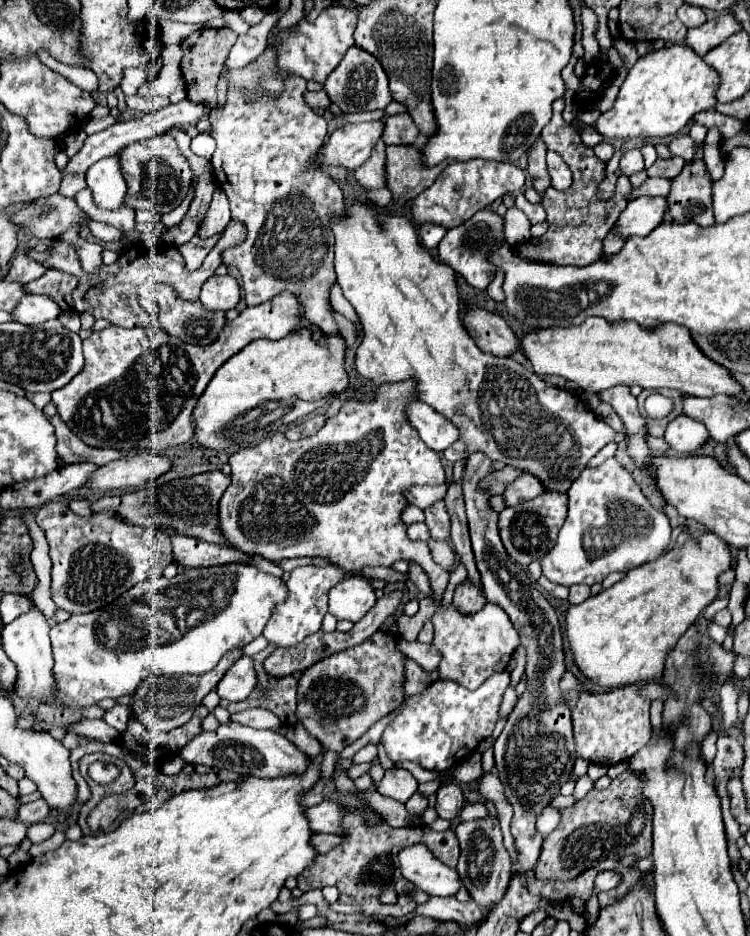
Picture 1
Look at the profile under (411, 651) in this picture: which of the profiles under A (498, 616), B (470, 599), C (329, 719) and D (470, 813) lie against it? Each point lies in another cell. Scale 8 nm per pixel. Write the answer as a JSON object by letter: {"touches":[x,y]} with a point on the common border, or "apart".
{"A":{"touches":[439,651]},"B":"apart","C":{"touches":[400,649]},"D":"apart"}

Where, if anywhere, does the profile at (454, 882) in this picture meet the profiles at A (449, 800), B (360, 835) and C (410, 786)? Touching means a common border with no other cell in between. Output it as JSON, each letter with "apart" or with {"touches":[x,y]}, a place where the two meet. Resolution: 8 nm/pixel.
{"A":"apart","B":{"touches":[430,854]},"C":"apart"}

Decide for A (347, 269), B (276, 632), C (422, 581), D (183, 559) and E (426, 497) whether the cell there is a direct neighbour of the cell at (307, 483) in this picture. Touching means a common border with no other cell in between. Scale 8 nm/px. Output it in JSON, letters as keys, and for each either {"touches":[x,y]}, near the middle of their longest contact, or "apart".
{"A":{"touches":[402,382]},"B":{"touches":[340,567]},"C":{"touches":[425,573]},"D":{"touches":[243,551]},"E":{"touches":[418,485]}}

